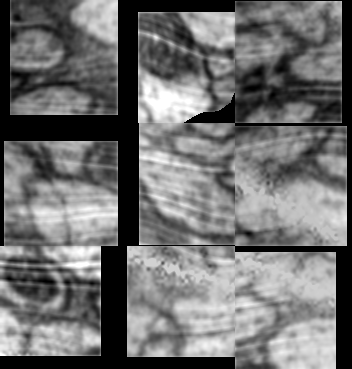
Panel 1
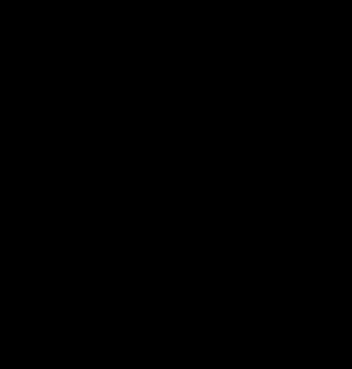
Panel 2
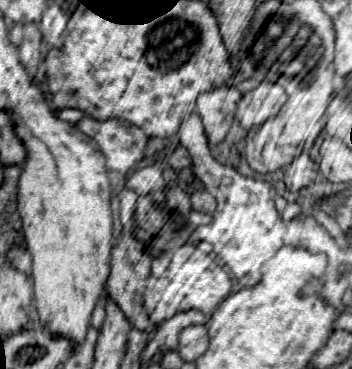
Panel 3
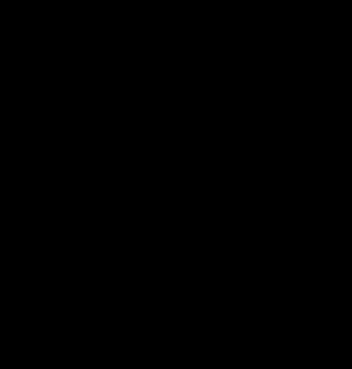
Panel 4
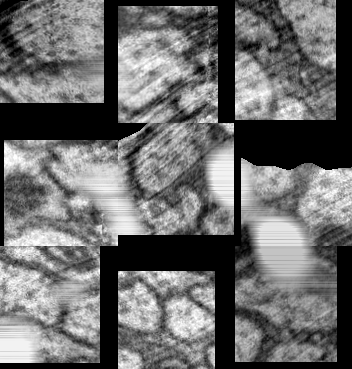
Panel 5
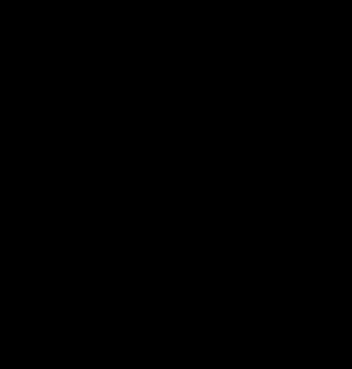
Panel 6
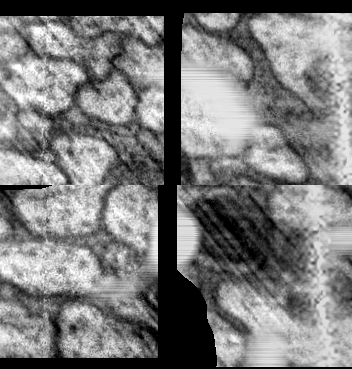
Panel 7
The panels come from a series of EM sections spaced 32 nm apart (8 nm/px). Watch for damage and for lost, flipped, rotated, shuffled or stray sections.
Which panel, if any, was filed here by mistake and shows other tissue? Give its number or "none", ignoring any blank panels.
3

